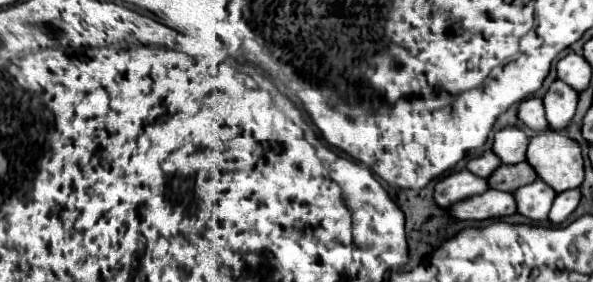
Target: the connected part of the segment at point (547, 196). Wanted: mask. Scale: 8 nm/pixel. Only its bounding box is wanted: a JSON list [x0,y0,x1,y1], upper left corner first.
[514,179,556,221]

